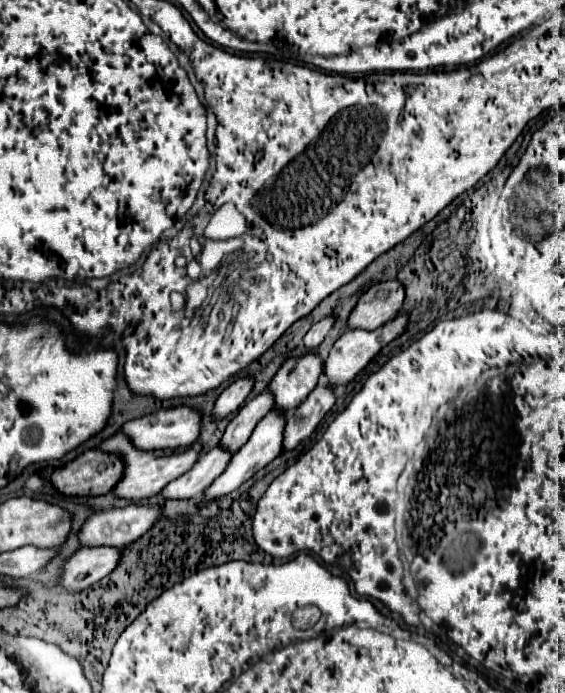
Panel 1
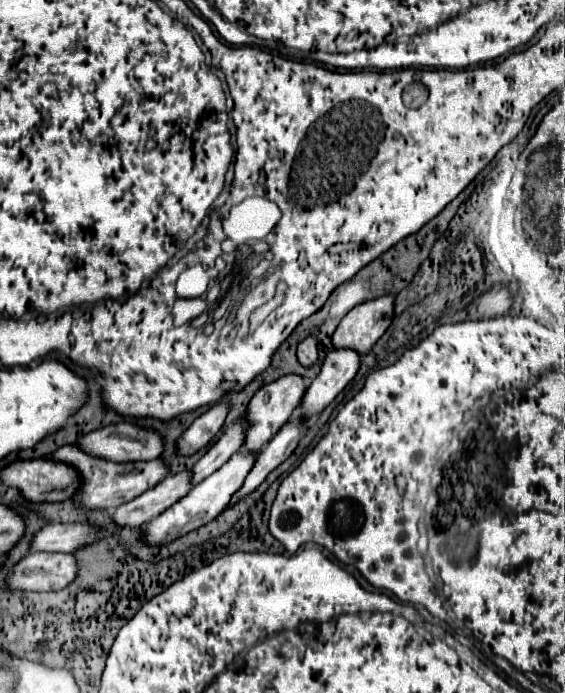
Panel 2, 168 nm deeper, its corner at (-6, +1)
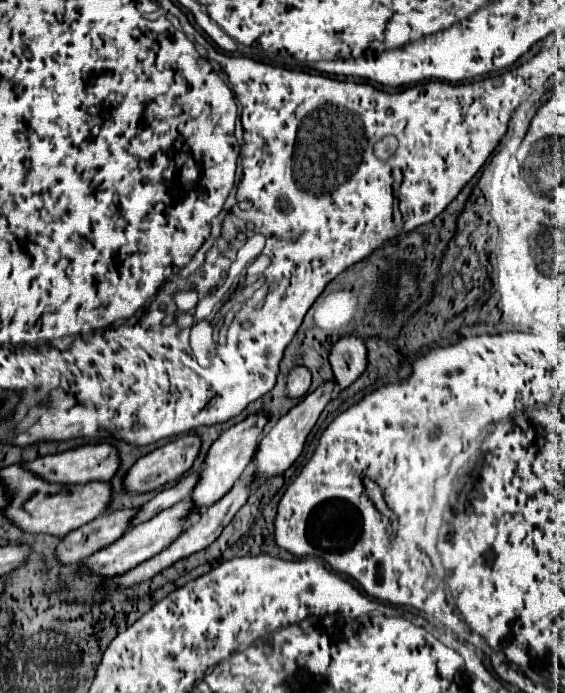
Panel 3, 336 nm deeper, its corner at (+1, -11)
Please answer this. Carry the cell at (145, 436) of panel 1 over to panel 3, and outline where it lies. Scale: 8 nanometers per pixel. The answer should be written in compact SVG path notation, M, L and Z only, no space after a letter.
M87 444L81 448L67 450L63 454L53 454L53 456L43 456L33 462L23 462L23 468L33 472L35 476L43 478L45 482L53 484L87 484L87 482L109 482L111 476L119 468L119 458L117 450L111 444Z

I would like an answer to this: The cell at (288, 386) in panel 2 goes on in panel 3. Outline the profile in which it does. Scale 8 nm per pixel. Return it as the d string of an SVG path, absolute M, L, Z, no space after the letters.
M253 414L247 420L243 420L243 422L235 424L235 426L231 426L229 430L225 430L213 442L213 446L207 452L207 458L205 458L203 470L199 474L199 480L197 480L197 484L195 484L195 488L191 490L191 496L189 496L189 500L193 502L193 506L197 510L209 508L211 504L215 504L217 500L221 500L233 488L233 484L237 482L237 478L249 466L249 462L253 458L253 452L257 450L257 440L259 440L265 424L267 424L267 416L265 414Z

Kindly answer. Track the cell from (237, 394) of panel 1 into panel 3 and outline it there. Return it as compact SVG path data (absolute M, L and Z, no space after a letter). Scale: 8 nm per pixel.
M189 434L141 456L123 478L125 490L129 494L145 494L167 482L179 480L193 466L199 446L199 436Z

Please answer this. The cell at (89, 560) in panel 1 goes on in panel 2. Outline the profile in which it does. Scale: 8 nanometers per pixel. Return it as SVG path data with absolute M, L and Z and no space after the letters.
M32 552L20 560L8 578L10 588L60 592L78 578L78 562L74 554L64 552Z

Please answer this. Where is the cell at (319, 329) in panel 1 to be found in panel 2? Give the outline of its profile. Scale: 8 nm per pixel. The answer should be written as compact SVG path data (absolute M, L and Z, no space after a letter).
M308 336L298 344L298 360L302 366L312 366L318 360L318 340L316 336Z

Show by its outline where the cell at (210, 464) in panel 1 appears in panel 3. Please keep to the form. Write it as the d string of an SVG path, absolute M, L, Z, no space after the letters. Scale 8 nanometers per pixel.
M119 510L111 514L97 516L93 522L69 532L55 548L55 556L61 564L77 564L99 548L109 546L131 528L131 518L135 510Z

